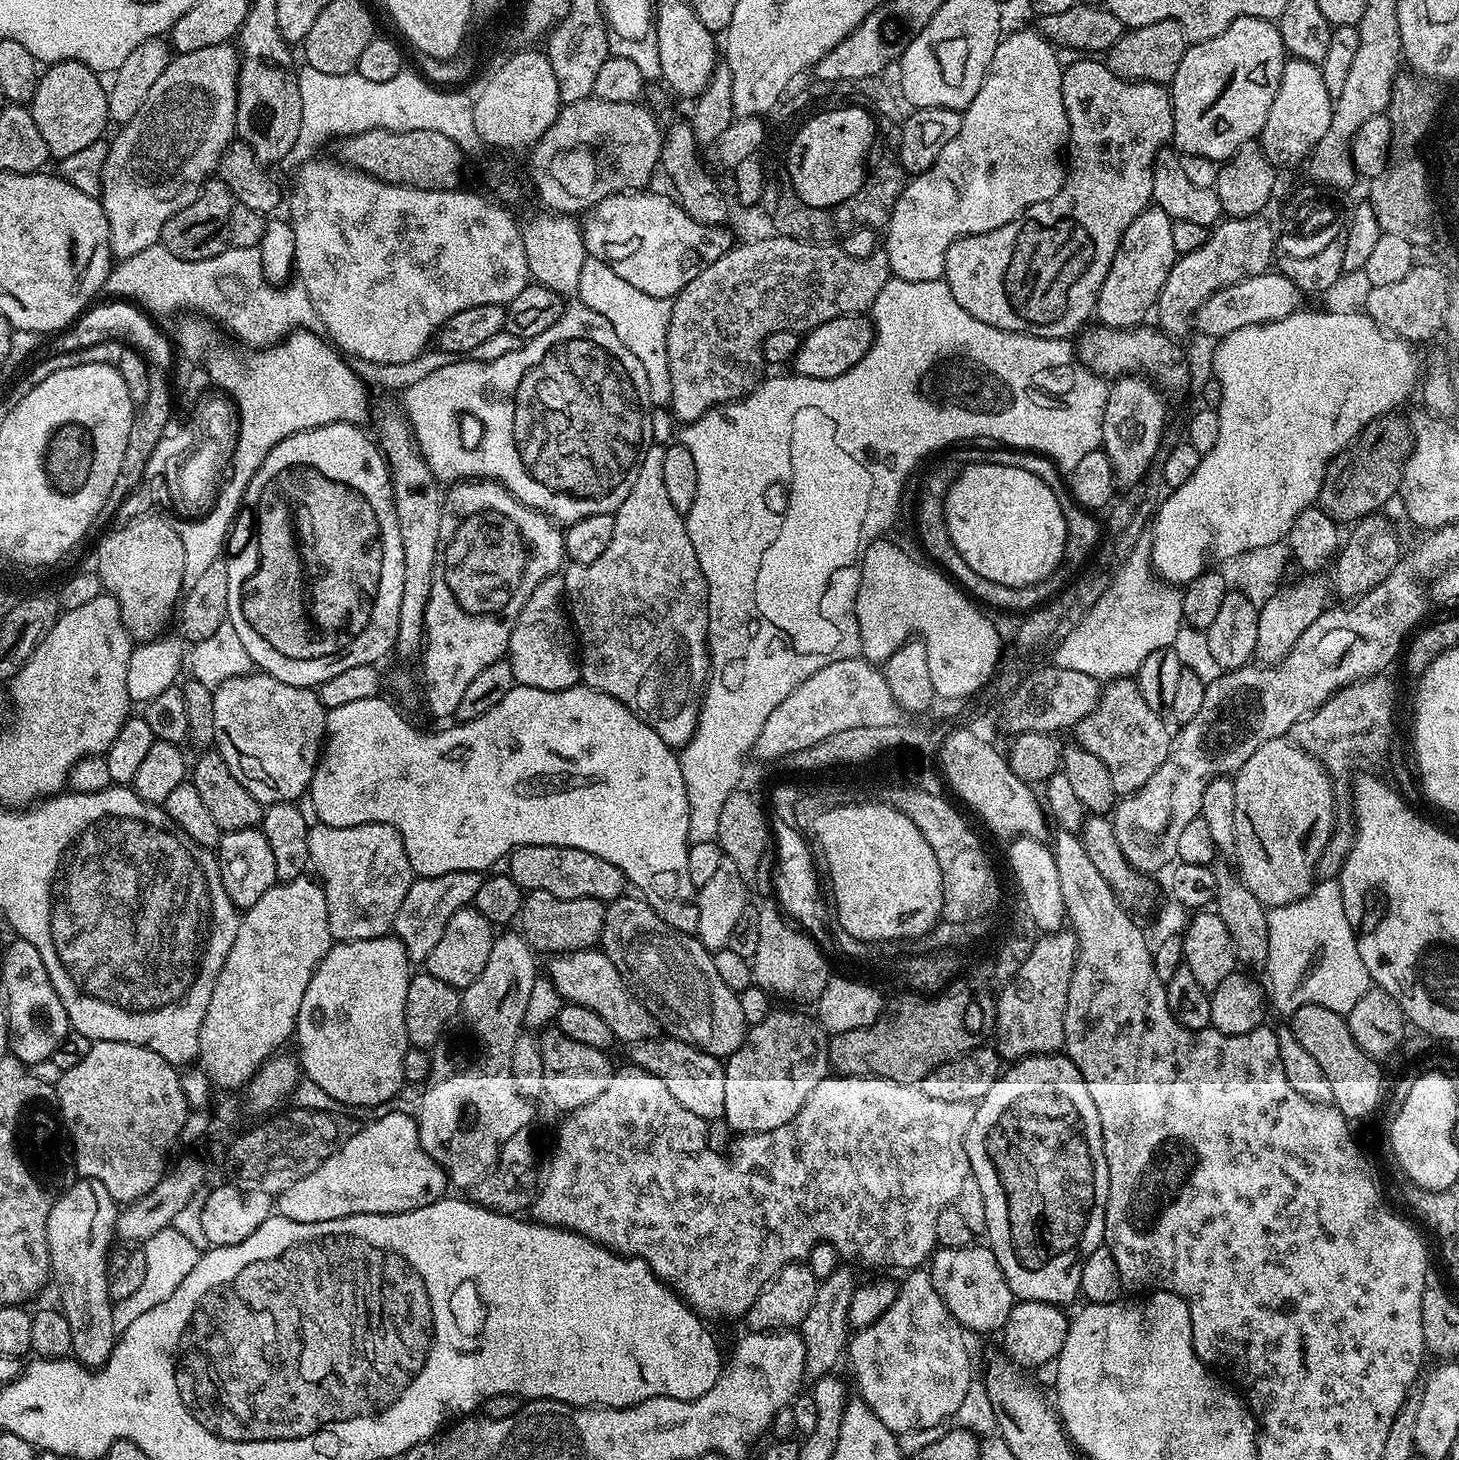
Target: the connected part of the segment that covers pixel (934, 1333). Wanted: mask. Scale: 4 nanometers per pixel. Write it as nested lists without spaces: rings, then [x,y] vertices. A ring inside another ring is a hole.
[[[912,1270],[907,1273],[908,1276],[899,1285],[894,1302],[890,1306],[890,1310],[886,1310],[886,1314],[882,1314],[872,1323],[870,1326],[859,1329],[849,1339],[848,1347],[846,1349],[847,1363],[852,1363],[852,1372],[856,1375],[856,1388],[858,1391],[859,1399],[865,1400],[870,1406],[870,1410],[878,1418],[878,1422],[882,1422],[882,1426],[886,1426],[891,1432],[903,1433],[903,1432],[920,1432],[924,1428],[937,1427],[944,1420],[950,1418],[952,1414],[960,1407],[962,1398],[966,1397],[967,1390],[970,1389],[972,1382],[974,1381],[974,1375],[972,1375],[972,1360],[968,1357],[968,1344],[964,1341],[966,1337],[965,1329],[961,1328],[960,1324],[954,1318],[954,1314],[950,1314],[950,1310],[946,1306],[946,1302],[938,1294],[938,1290],[934,1286],[931,1275],[924,1270]]]

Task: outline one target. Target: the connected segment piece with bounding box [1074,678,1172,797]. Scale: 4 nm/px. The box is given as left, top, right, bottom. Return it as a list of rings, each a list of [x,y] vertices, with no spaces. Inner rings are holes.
[[[1112,678],[1103,685],[1100,705],[1076,724],[1075,743],[1102,758],[1102,762],[1106,762],[1106,770],[1110,770],[1116,793],[1121,797],[1129,796],[1146,786],[1146,782],[1150,782],[1150,774],[1166,762],[1166,754],[1172,748],[1172,736],[1164,725],[1164,719],[1161,713],[1150,710],[1135,679]]]

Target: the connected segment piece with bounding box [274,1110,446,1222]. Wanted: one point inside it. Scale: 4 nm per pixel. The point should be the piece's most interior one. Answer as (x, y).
(383, 1169)

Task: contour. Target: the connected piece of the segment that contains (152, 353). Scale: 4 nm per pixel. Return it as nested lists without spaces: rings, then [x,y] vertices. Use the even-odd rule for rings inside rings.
[[[131,302],[100,303],[93,303],[87,310],[81,312],[63,332],[55,337],[57,353],[82,350],[103,340],[121,340],[123,344],[129,344],[134,351],[139,352],[153,369],[168,370],[173,367],[173,341],[172,344],[168,341],[167,334],[155,324],[156,320],[144,308]]]

